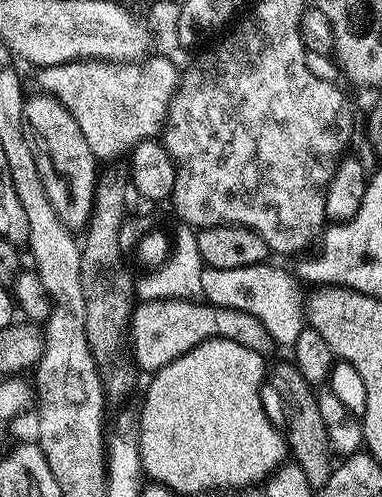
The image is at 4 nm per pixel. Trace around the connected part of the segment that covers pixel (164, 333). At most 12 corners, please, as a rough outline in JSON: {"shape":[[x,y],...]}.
{"shape":[[202,300],[131,310],[143,369],[164,369],[220,337],[264,355],[276,348],[253,315]]}

